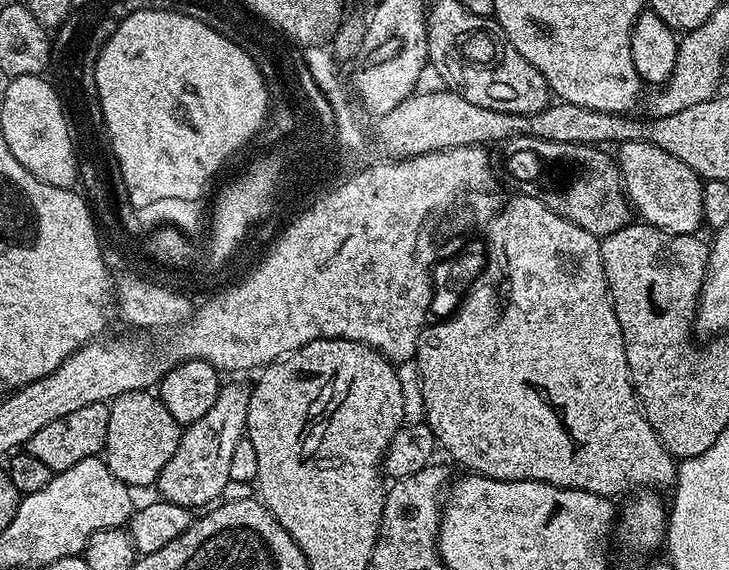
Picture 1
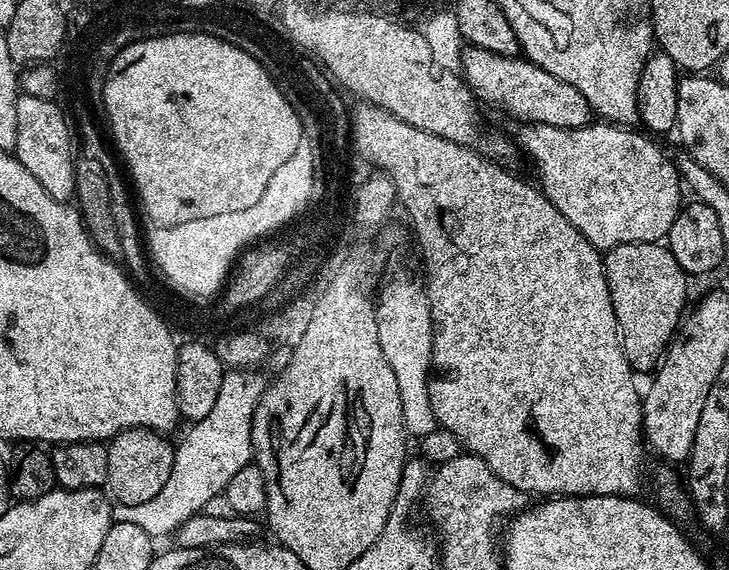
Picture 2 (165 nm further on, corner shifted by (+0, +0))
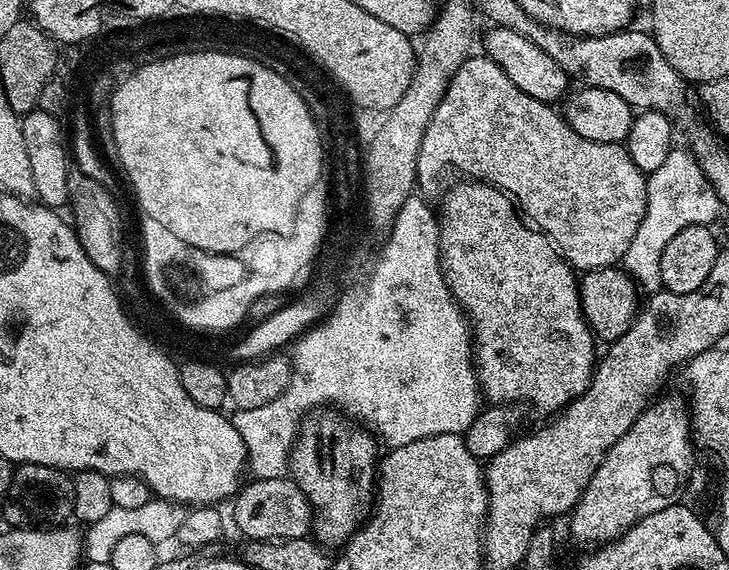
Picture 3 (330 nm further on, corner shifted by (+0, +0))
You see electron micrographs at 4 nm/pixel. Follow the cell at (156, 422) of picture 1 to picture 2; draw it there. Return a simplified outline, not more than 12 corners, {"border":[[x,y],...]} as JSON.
{"border":[[153,428],[107,441],[107,491],[137,506],[162,490],[175,447]]}

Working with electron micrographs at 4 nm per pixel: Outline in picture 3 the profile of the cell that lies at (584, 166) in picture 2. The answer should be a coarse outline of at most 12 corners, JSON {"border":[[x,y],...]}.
{"border":[[483,54],[426,126],[451,168],[507,192],[581,273],[646,214],[624,144],[590,142]]}

